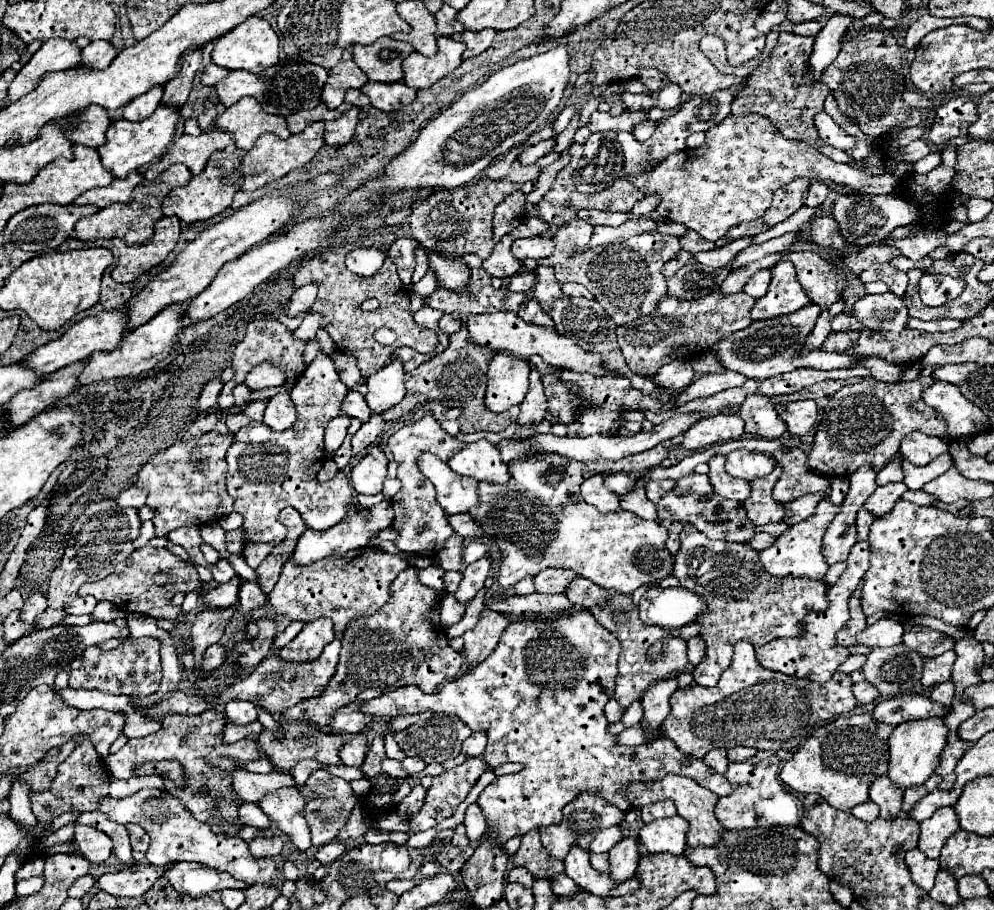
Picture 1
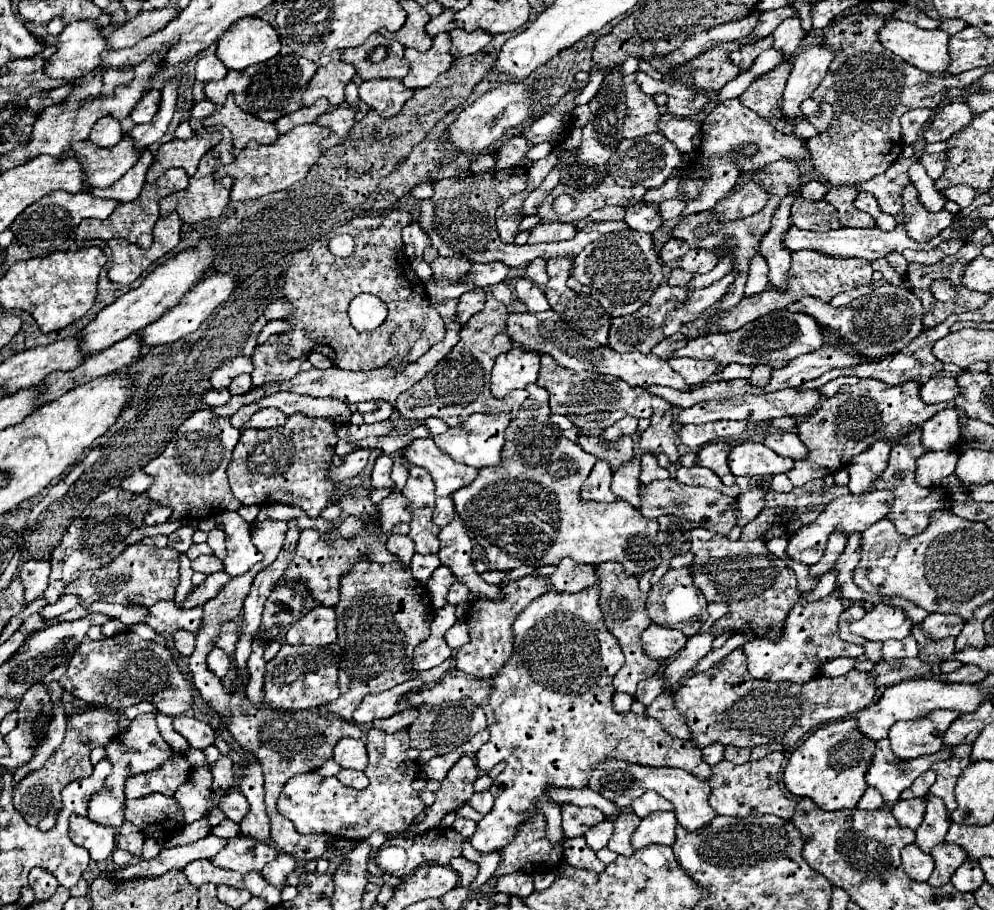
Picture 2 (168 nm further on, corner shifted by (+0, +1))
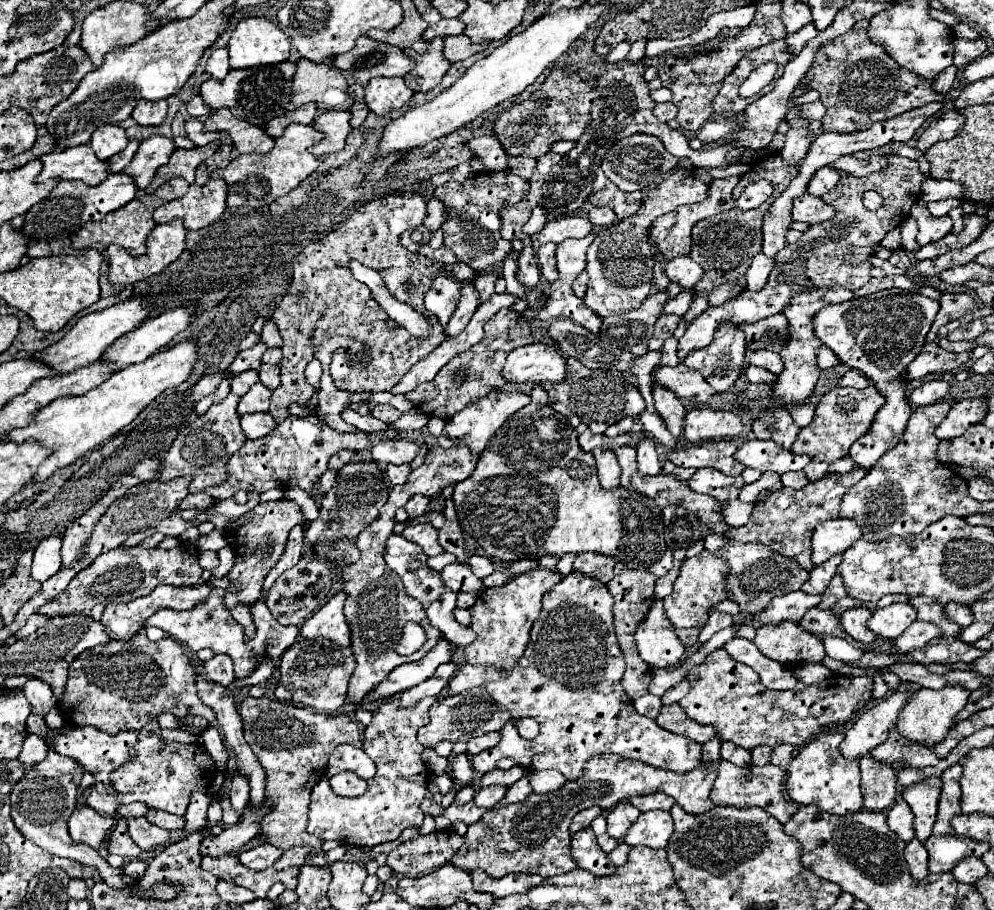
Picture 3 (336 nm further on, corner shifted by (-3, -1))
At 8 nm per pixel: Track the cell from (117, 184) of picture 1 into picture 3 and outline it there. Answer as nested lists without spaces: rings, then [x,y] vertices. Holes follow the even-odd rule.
[[[151,136],[141,142],[141,146],[135,152],[133,160],[129,162],[127,170],[121,170],[121,172],[131,176],[133,182],[137,184],[137,188],[143,192],[151,184],[157,168],[167,164],[173,150],[175,150],[173,140],[169,140],[165,136]]]

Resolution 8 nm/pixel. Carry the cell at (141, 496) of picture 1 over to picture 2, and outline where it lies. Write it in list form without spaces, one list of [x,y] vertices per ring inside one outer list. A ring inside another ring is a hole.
[[[138,470],[134,474],[130,474],[128,478],[122,480],[122,488],[132,492],[132,494],[140,494],[140,492],[146,492],[152,484],[152,478],[144,472],[144,470]]]

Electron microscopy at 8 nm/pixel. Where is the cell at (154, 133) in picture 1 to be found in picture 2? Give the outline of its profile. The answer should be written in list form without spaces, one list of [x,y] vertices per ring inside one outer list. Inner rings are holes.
[[[122,138],[114,148],[102,150],[100,146],[86,142],[72,142],[70,148],[58,156],[58,160],[76,158],[86,174],[86,188],[106,188],[122,178],[138,160],[138,150],[134,150],[132,140]]]

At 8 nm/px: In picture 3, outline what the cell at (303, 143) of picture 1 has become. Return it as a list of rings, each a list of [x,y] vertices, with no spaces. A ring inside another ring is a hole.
[[[291,124],[285,128],[283,136],[275,138],[273,150],[267,154],[239,154],[233,158],[219,176],[227,182],[227,206],[251,206],[261,208],[277,200],[279,196],[289,194],[293,188],[299,186],[311,172],[317,170],[317,158],[309,152],[309,146],[319,142],[323,134],[319,134],[313,126]]]

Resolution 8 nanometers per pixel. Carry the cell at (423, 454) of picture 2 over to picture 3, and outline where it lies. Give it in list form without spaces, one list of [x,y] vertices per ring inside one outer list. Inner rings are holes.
[[[381,440],[373,446],[371,454],[375,462],[383,462],[383,464],[405,464],[411,462],[419,450],[425,448],[427,452],[431,450],[431,446],[421,444],[421,442],[413,442],[413,440]]]

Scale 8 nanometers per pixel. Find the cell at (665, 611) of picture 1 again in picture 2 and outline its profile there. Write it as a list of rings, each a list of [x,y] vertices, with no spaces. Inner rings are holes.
[[[684,566],[680,570],[668,570],[652,588],[648,596],[648,612],[656,624],[670,624],[670,628],[682,630],[686,636],[698,634],[702,622],[708,618],[706,612],[706,598],[700,588],[692,582],[690,566]]]

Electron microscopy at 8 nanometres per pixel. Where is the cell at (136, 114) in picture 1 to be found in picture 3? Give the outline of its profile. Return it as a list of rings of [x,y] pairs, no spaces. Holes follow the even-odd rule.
[[[165,100],[139,102],[139,106],[135,106],[135,110],[133,110],[133,120],[137,124],[143,124],[143,126],[155,126],[155,124],[161,124],[165,120],[165,114],[167,114]]]

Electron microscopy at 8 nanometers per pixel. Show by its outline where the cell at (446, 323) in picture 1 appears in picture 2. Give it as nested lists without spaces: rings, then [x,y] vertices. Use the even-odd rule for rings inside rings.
[[[474,288],[470,292],[464,292],[458,300],[460,300],[460,304],[458,304],[458,320],[462,324],[466,324],[470,316],[478,314],[484,308],[486,292],[484,292],[484,288]]]

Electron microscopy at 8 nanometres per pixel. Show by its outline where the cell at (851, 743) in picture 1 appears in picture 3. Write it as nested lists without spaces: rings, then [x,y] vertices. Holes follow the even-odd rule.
[[[823,732],[799,750],[787,768],[787,792],[791,800],[797,804],[815,804],[819,810],[825,810],[829,814],[847,814],[861,810],[863,796],[859,786],[859,758],[847,760],[843,754],[839,754],[843,736],[843,732]]]

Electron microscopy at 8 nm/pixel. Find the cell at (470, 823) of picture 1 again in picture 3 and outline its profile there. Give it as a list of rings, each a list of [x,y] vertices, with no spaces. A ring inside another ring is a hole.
[[[487,786],[487,788],[479,788],[479,792],[475,794],[475,806],[481,806],[481,808],[493,808],[497,802],[501,802],[507,794],[507,788],[505,786]]]

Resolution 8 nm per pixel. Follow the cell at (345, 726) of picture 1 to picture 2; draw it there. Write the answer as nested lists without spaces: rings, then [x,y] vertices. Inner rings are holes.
[[[414,678],[414,680],[406,680],[406,682],[390,688],[388,692],[374,694],[374,696],[370,694],[356,708],[354,722],[356,724],[366,724],[366,722],[372,722],[374,718],[390,718],[398,712],[398,704],[404,700],[404,696],[408,692],[418,692],[422,688],[424,688],[424,680]]]

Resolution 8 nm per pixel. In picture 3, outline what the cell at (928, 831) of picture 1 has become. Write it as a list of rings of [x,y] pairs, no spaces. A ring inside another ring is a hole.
[[[929,778],[927,782],[913,784],[903,790],[903,800],[911,806],[915,814],[915,836],[921,844],[931,836],[935,818],[937,818],[937,802],[941,792],[941,778]]]

